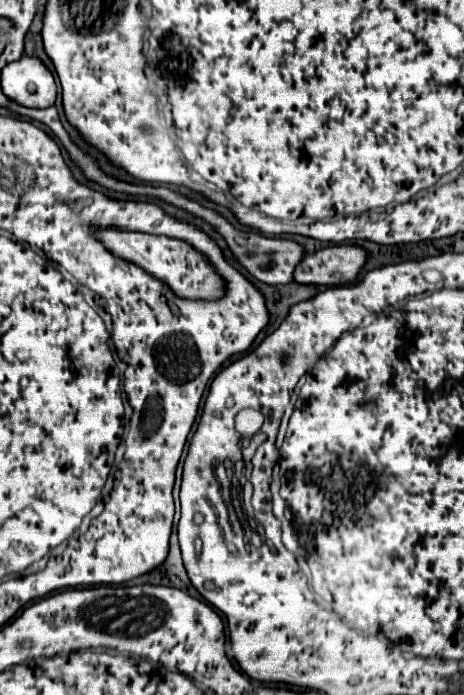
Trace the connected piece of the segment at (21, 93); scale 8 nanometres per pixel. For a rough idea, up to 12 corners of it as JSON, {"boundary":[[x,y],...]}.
{"boundary":[[35,56],[1,72],[9,98],[29,108],[55,104],[55,78]]}

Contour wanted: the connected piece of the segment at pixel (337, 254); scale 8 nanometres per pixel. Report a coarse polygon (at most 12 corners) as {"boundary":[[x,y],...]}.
{"boundary":[[327,246],[301,260],[295,282],[327,286],[357,280],[369,252]]}

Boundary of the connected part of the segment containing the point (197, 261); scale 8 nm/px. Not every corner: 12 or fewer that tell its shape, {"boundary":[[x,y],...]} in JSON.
{"boundary":[[93,228],[117,258],[183,300],[221,300],[225,278],[185,240]]}

